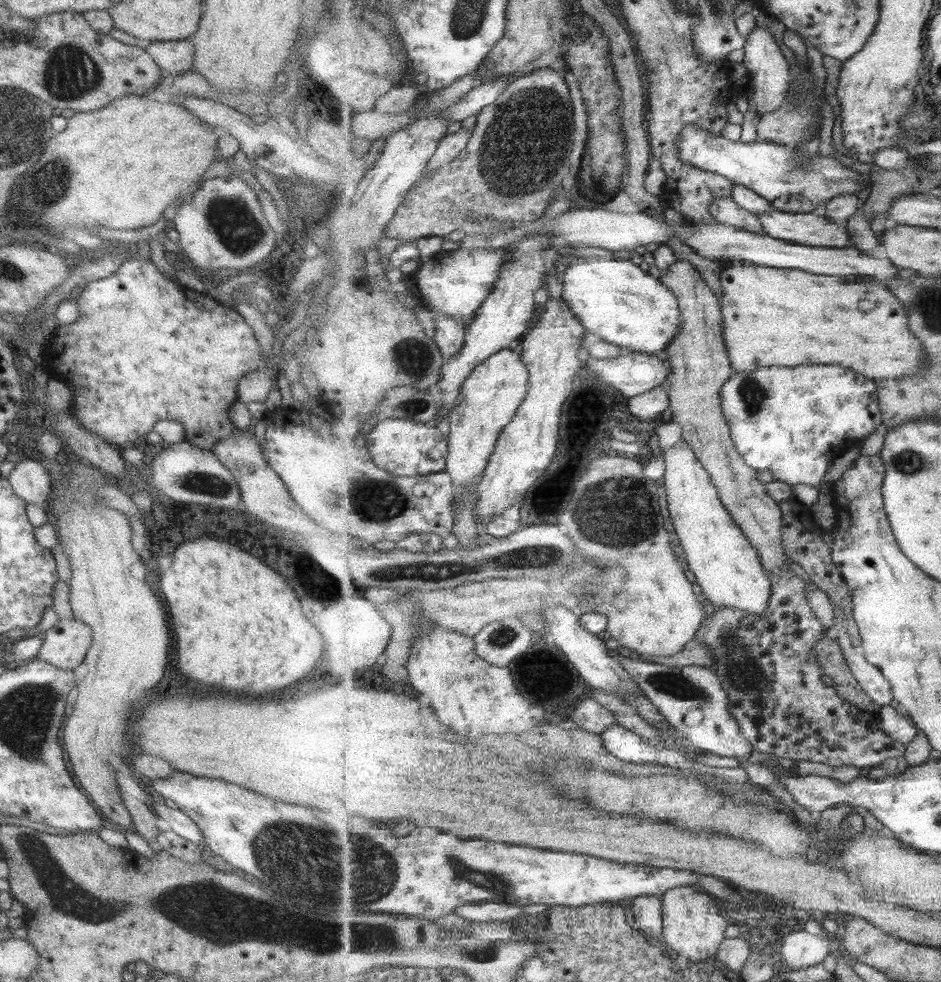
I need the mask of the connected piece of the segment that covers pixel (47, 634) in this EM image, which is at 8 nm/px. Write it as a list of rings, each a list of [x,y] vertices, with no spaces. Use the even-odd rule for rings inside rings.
[[[75,617],[58,619],[57,624],[51,626],[42,634],[42,643],[37,651],[36,658],[44,660],[57,668],[72,670],[86,657],[92,636],[88,626]]]

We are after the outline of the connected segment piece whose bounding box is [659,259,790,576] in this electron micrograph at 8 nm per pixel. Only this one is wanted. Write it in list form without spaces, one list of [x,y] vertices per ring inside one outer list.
[[[677,259],[672,265],[669,265],[659,279],[666,287],[669,287],[669,290],[673,291],[673,294],[676,294],[681,313],[681,324],[678,333],[669,343],[663,356],[665,361],[670,364],[667,383],[670,388],[669,398],[672,421],[681,427],[682,439],[687,440],[687,444],[693,448],[697,458],[709,471],[712,481],[719,491],[721,501],[732,512],[738,525],[744,530],[753,546],[757,547],[765,572],[770,576],[771,573],[783,573],[785,570],[790,570],[787,564],[788,556],[782,545],[784,511],[779,503],[769,497],[766,484],[759,482],[757,470],[745,463],[740,452],[737,451],[729,422],[725,419],[722,407],[722,388],[735,371],[729,358],[728,346],[725,344],[724,318],[720,298],[708,285],[701,271],[692,262],[685,259]]]

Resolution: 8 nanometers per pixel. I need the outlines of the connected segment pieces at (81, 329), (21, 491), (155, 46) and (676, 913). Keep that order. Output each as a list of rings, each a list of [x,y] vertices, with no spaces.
[[[130,256],[123,261],[113,274],[105,278],[88,282],[83,287],[76,300],[78,315],[73,322],[64,325],[56,325],[47,338],[47,351],[43,349],[44,362],[41,364],[45,369],[49,378],[61,380],[72,389],[71,411],[77,419],[77,423],[83,426],[83,429],[89,431],[93,437],[101,438],[109,445],[123,446],[126,442],[145,438],[152,429],[155,422],[163,419],[172,419],[183,425],[185,432],[185,441],[192,443],[193,446],[201,447],[203,450],[212,452],[213,446],[219,440],[229,438],[231,432],[235,432],[237,428],[229,421],[228,408],[238,400],[236,395],[236,386],[238,378],[244,374],[251,372],[253,369],[259,369],[263,366],[261,353],[259,352],[259,344],[252,326],[246,322],[245,318],[230,307],[217,304],[217,301],[207,292],[195,292],[189,290],[185,285],[179,288],[179,282],[165,278],[155,264],[148,260],[138,260],[134,256]]]
[[[25,458],[15,463],[15,468],[7,479],[17,498],[21,498],[26,504],[46,508],[49,507],[47,501],[51,494],[50,476],[37,458]]]
[[[191,36],[176,41],[149,42],[144,49],[161,71],[169,75],[177,76],[179,73],[192,69],[194,46]]]
[[[679,887],[661,896],[663,902],[663,943],[689,962],[699,962],[717,955],[725,942],[725,930],[732,921],[723,915],[722,904],[713,895],[695,887]]]

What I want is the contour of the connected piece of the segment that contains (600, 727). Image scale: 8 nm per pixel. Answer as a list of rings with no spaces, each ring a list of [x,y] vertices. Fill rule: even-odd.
[[[591,696],[581,700],[570,720],[579,729],[601,736],[608,726],[619,723],[616,722],[615,715],[610,710],[607,710]]]

